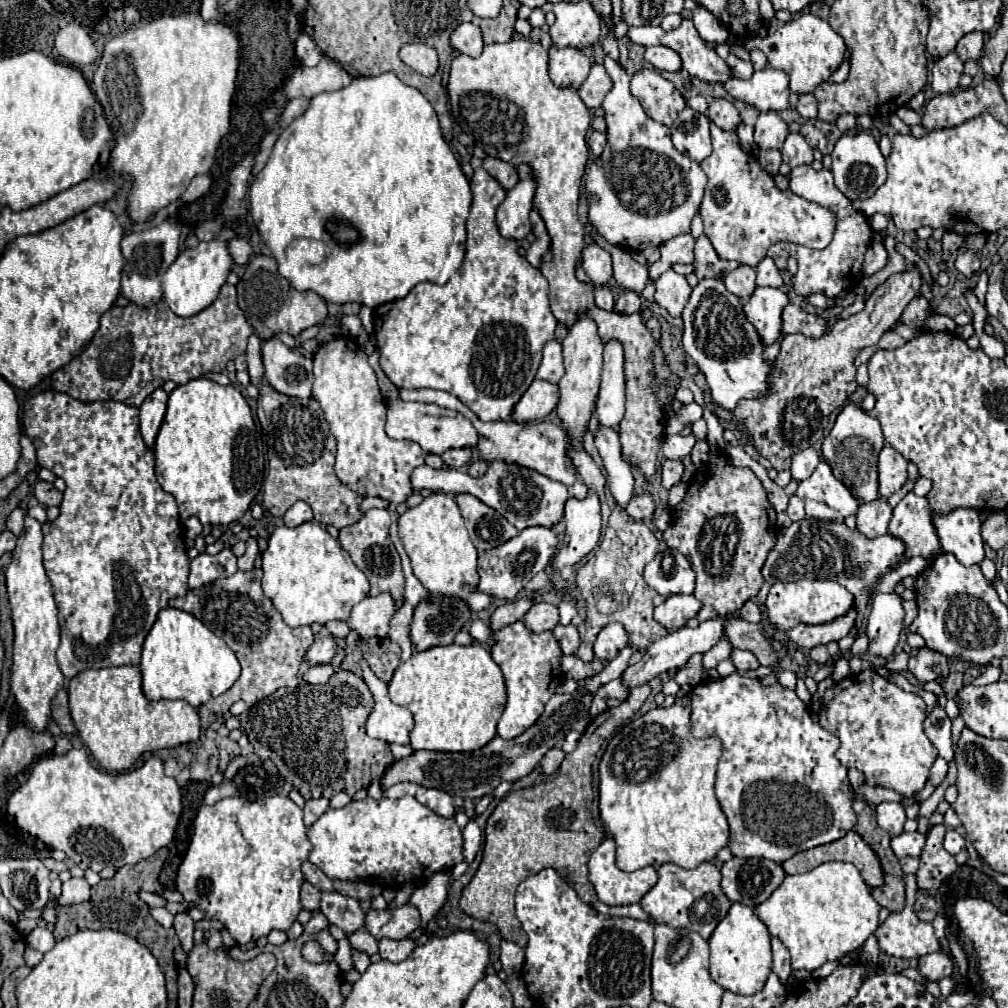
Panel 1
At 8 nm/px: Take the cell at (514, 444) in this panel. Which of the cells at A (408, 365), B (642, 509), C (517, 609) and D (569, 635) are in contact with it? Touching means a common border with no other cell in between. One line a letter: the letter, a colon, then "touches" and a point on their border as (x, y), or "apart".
A: touches (457, 399)
B: apart
C: apart
D: apart

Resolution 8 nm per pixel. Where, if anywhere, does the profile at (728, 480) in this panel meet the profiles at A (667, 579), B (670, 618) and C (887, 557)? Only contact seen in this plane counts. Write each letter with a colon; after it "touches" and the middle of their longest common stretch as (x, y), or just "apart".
A: touches (689, 563)
B: touches (700, 602)
C: touches (766, 557)

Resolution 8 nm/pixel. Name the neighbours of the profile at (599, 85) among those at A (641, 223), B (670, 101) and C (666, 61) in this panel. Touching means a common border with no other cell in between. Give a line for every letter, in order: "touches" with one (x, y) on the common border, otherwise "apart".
A: touches (611, 81)
B: apart
C: apart

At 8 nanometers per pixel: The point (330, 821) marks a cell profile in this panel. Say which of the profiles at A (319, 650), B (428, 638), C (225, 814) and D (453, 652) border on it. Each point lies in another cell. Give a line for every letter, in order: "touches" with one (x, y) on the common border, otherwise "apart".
A: apart
B: apart
C: touches (310, 842)
D: apart

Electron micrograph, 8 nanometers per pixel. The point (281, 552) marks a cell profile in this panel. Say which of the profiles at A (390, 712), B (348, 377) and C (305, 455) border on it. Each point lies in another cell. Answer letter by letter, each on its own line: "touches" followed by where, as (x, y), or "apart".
A: apart
B: apart
C: touches (319, 523)

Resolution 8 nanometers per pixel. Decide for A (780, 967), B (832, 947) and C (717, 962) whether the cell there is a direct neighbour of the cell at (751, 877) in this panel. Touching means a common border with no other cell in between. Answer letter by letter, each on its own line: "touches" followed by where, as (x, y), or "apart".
A: apart
B: touches (771, 892)
C: touches (744, 904)

